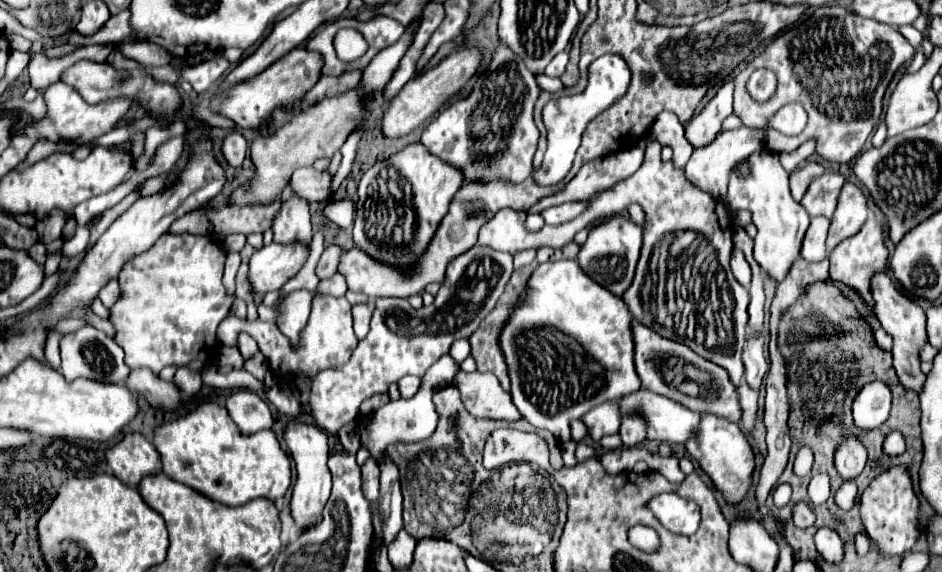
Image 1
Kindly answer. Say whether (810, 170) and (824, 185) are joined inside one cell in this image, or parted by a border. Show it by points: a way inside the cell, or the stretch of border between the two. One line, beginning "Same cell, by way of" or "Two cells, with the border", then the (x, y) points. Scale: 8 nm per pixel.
Two cells, with the border (800, 204), (810, 183), (827, 170)

